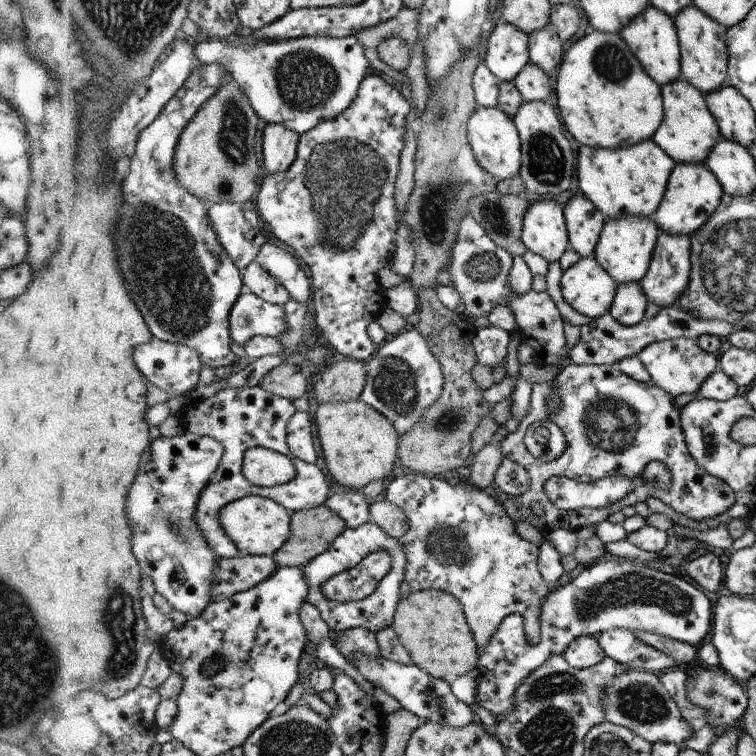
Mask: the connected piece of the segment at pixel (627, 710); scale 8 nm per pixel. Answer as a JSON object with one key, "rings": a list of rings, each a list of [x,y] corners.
{"rings":[[[638,669],[622,672],[606,692],[605,710],[606,721],[629,728],[652,744],[673,742],[682,746],[692,736],[690,724],[682,718],[676,702],[655,673]]]}

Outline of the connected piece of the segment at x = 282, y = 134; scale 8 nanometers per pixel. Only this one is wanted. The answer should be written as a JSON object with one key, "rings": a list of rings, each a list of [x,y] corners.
{"rings":[[[267,123],[263,136],[265,166],[268,174],[290,170],[299,154],[301,135],[284,124]]]}

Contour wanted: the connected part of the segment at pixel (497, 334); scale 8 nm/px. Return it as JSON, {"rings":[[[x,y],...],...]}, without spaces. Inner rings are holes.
{"rings":[[[496,326],[478,329],[472,340],[477,362],[492,369],[502,366],[508,354],[510,336],[509,332]]]}

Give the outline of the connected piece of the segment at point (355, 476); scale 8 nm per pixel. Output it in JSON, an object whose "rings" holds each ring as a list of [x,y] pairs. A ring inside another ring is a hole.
{"rings":[[[361,399],[319,403],[316,428],[331,478],[350,490],[364,488],[372,481],[384,480],[394,468],[396,450],[400,450],[394,427],[387,416]]]}

